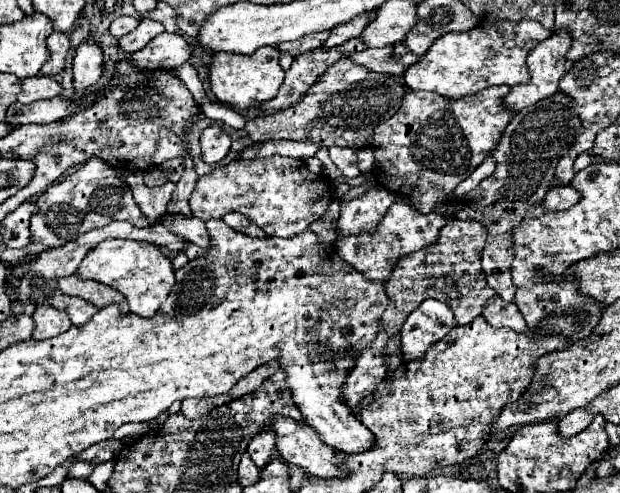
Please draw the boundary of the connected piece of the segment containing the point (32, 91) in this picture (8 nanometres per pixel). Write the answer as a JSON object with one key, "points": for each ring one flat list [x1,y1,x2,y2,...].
{"points":[[38,75,38,77,22,81,22,93,18,95,18,101,28,105,28,103,34,103,40,99,50,99,60,93,62,93,62,85,56,79]]}

